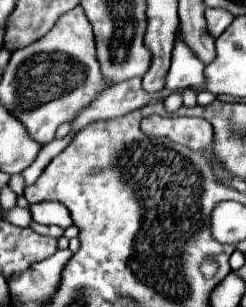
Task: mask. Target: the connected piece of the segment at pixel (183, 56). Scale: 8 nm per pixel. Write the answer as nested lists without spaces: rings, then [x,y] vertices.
[[[178,31],[174,49],[172,49],[172,67],[166,75],[166,89],[168,91],[180,91],[186,87],[204,89],[204,85],[206,85],[204,67],[206,65],[186,45],[186,41],[182,39],[182,33]]]

